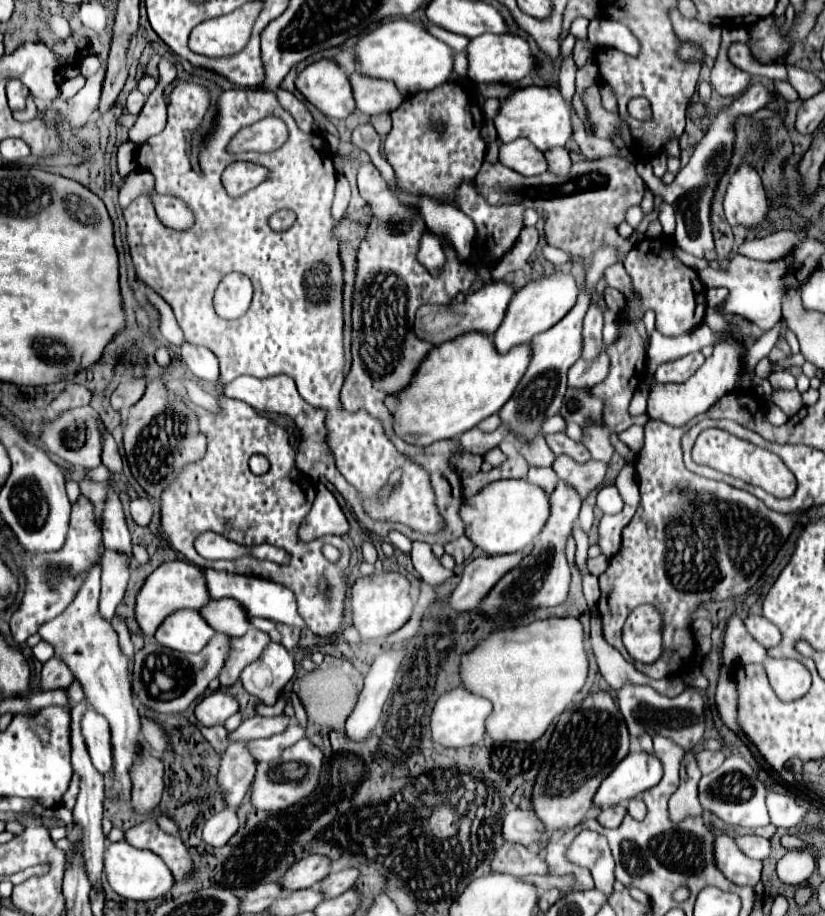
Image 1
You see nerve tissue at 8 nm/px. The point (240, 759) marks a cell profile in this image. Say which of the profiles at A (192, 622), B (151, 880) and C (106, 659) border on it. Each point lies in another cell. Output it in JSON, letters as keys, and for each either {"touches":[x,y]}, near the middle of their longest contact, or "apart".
{"A":"apart","B":"apart","C":"apart"}

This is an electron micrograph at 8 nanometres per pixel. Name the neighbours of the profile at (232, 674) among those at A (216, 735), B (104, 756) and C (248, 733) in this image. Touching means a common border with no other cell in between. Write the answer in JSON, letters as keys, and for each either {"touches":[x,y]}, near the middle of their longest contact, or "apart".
{"A":"apart","B":"apart","C":"apart"}

